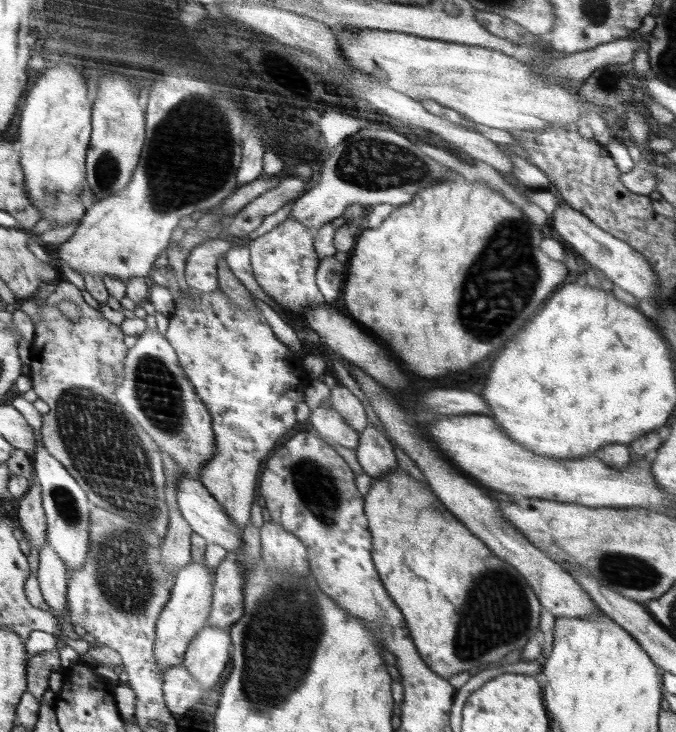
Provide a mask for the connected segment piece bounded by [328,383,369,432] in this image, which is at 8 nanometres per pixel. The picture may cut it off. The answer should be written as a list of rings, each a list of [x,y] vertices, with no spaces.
[[[340,383],[332,388],[331,393],[329,402],[340,413],[342,419],[354,430],[362,432],[368,426],[369,420],[360,399]]]

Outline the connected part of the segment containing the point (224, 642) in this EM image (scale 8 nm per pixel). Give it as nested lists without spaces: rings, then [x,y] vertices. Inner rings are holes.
[[[206,624],[186,652],[184,666],[203,686],[203,694],[211,690],[226,668],[230,658],[230,630],[230,625],[218,627]]]

